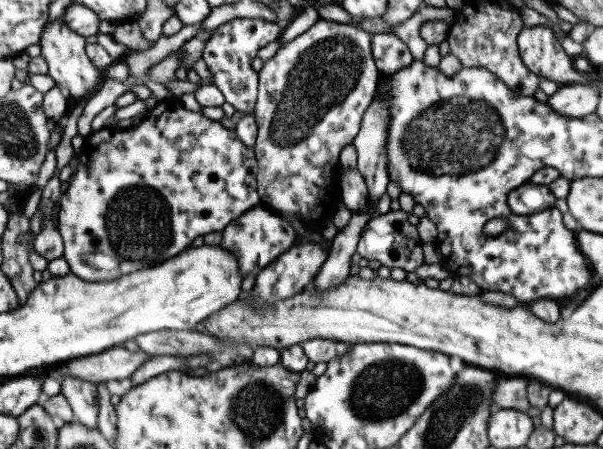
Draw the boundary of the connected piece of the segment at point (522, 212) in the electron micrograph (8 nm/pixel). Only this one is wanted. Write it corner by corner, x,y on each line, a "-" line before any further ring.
527,182
525,187
519,187
519,197
517,191
513,189
509,195
507,194
506,202
511,213
520,216
545,214
554,208
554,197
548,185
530,182

